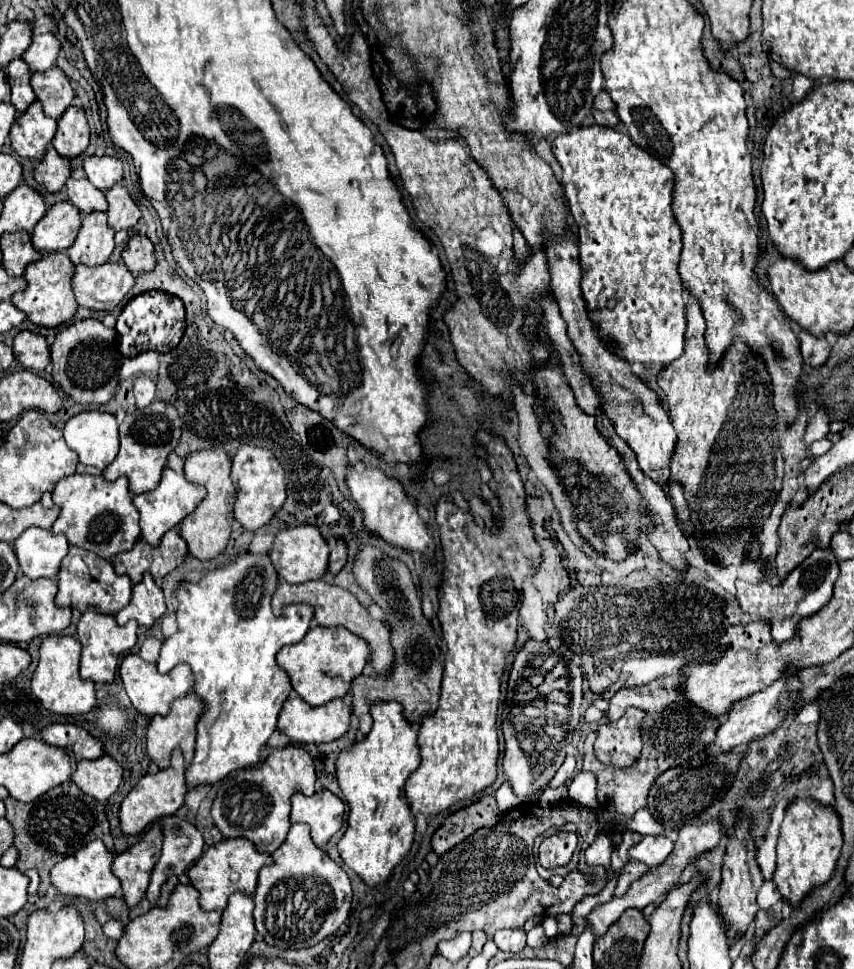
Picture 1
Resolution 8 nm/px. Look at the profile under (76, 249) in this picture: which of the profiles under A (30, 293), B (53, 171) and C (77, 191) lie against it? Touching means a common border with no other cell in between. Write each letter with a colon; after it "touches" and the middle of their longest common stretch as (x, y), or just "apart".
A: touches (69, 258)
B: apart
C: touches (94, 210)

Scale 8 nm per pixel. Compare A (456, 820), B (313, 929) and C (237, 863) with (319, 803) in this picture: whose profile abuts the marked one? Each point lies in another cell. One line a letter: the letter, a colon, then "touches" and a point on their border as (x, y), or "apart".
A: apart
B: touches (310, 834)
C: apart

